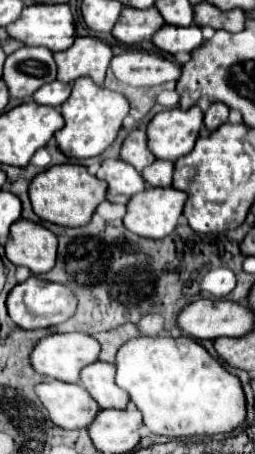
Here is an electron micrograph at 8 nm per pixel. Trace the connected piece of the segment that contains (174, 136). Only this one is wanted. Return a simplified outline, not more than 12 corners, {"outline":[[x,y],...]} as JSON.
{"outline":[[173,108],[147,126],[149,150],[159,160],[189,154],[203,112]]}

